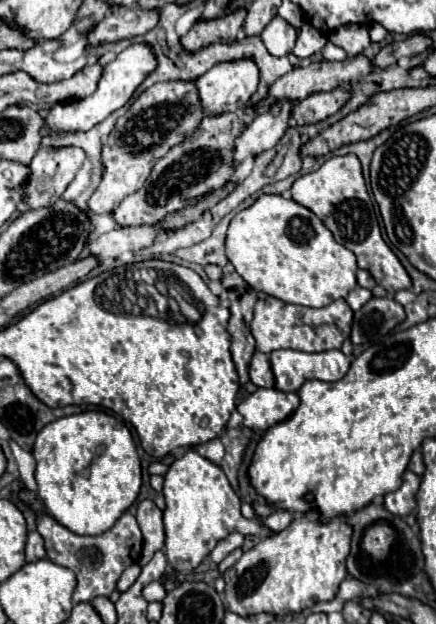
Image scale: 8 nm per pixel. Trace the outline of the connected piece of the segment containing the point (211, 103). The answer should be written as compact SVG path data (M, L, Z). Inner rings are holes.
M250 58L218 62L196 80L206 114L236 112L256 92L260 80L258 66Z

